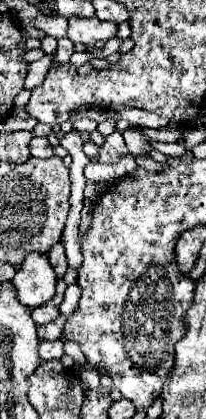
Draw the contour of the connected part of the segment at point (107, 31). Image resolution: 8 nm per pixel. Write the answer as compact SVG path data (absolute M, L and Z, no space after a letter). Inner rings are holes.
M67 17L69 21L69 29L67 29L67 37L73 43L85 43L85 45L93 45L97 41L107 41L111 37L115 37L117 25L115 23L107 23L107 21L99 21L97 17Z

